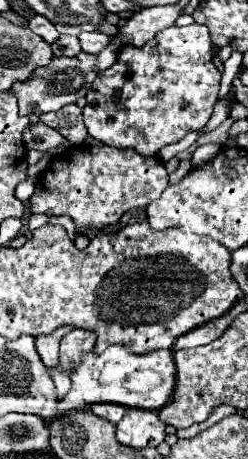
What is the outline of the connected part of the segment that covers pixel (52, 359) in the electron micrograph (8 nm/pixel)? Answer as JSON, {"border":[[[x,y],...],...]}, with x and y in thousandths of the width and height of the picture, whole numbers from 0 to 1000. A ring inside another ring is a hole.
{"border":[[[234,712],[226,721],[194,725],[194,730],[161,730],[145,734],[145,760],[153,773],[169,778],[169,791],[185,800],[226,800],[234,795],[234,752],[242,739],[282,721],[290,712]]]}

